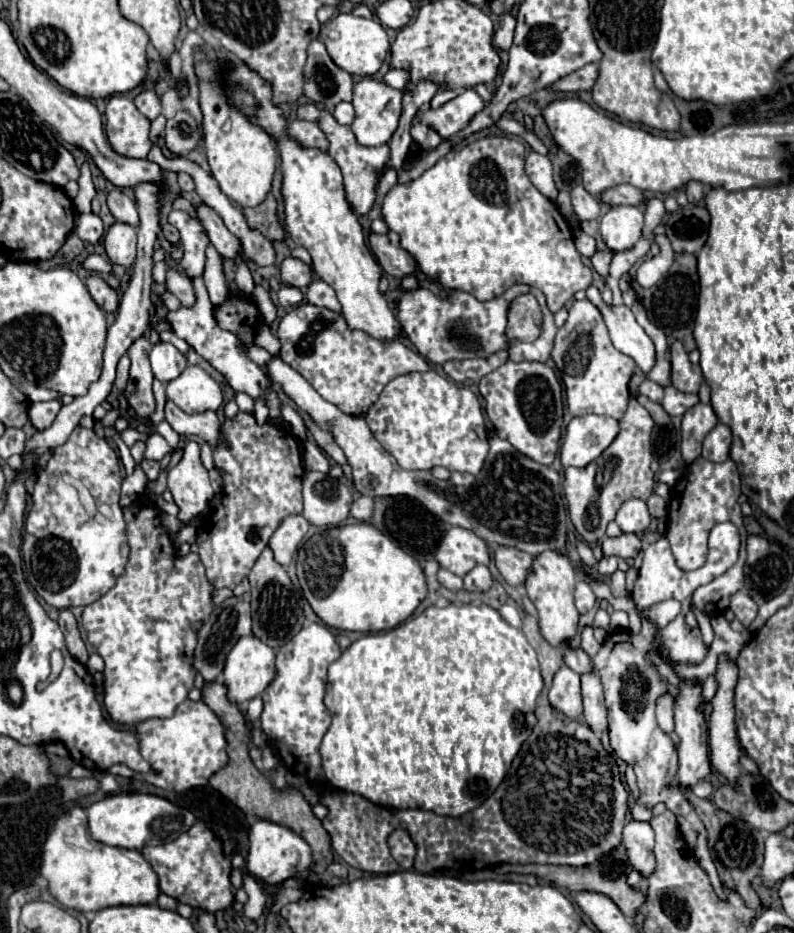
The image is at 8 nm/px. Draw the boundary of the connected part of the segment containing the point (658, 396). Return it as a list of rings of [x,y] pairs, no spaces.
[[[649,378],[637,388],[637,394],[643,394],[643,396],[655,400],[655,402],[661,402],[663,400],[663,388],[659,384],[655,384],[653,380],[649,380]]]

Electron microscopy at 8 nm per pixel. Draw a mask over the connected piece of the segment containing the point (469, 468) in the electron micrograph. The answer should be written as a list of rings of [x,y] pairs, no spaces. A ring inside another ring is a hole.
[[[435,370],[393,378],[365,414],[365,422],[403,470],[431,470],[435,466],[445,466],[451,472],[479,474],[489,452],[477,396],[469,388],[439,376]]]

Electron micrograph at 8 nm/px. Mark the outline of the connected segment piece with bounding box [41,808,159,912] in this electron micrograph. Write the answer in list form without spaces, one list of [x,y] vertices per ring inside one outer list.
[[[73,808],[65,818],[59,818],[43,844],[41,874],[47,878],[49,892],[55,900],[77,912],[97,912],[121,904],[155,904],[159,896],[159,878],[141,852],[111,848],[101,842],[95,842],[95,848],[85,850],[65,842],[65,836],[73,834],[75,826],[71,824],[81,824],[81,814],[81,808]]]

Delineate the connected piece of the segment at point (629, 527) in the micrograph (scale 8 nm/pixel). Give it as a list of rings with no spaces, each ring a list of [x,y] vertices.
[[[627,500],[619,512],[615,522],[619,524],[619,528],[623,532],[633,532],[633,534],[641,534],[649,528],[651,524],[651,516],[647,510],[647,504],[643,500]]]

